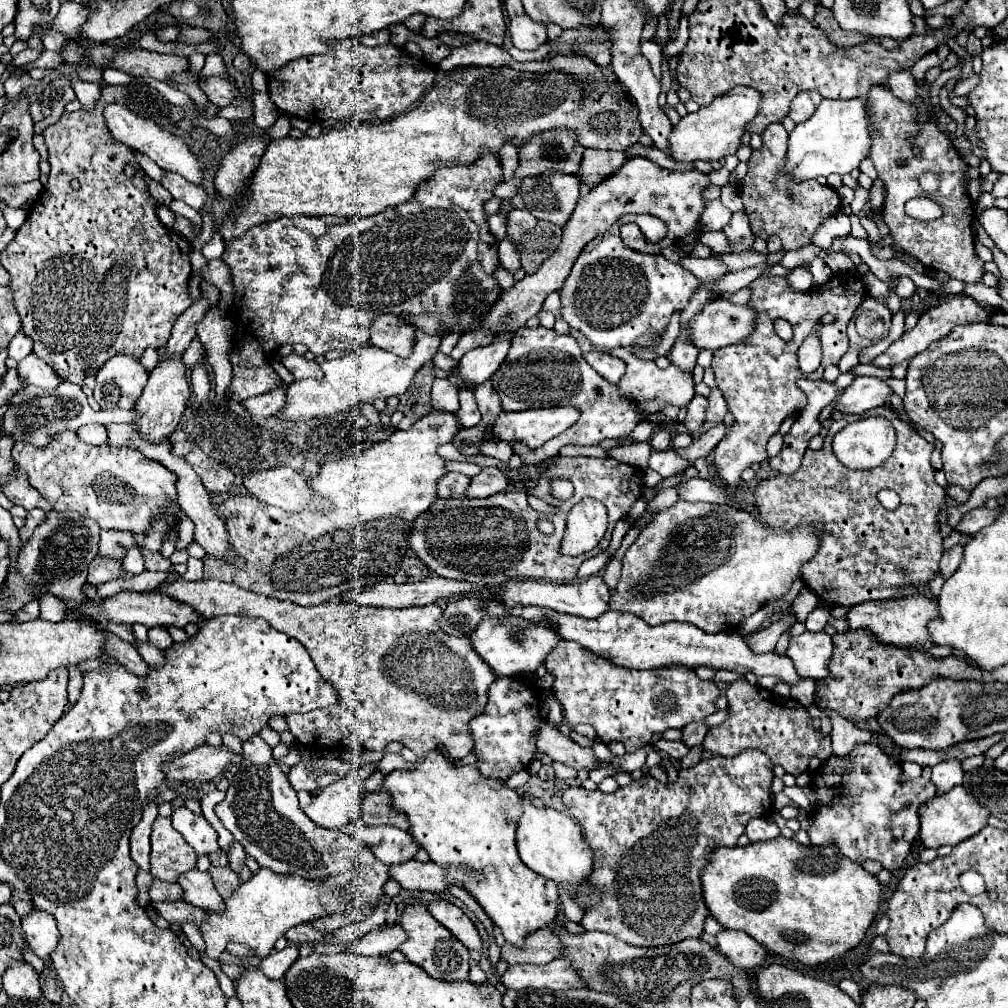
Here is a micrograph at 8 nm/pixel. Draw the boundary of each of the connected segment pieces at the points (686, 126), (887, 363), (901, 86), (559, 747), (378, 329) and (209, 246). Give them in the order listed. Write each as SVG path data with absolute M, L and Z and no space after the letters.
M734 87L728 93L714 97L710 105L700 107L696 113L684 115L678 125L674 125L670 135L672 157L678 161L696 161L696 159L720 159L736 153L742 145L742 135L746 133L746 125L758 115L762 93L752 87Z
M954 295L952 299L944 301L942 305L936 305L936 307L930 307L926 309L922 315L920 315L920 321L918 325L912 329L912 331L906 331L898 341L894 341L882 355L878 355L872 365L880 367L880 369L892 369L894 365L898 363L904 363L908 361L910 357L918 355L920 351L928 349L930 343L942 339L944 335L948 335L952 331L952 327L956 325L964 325L964 323L978 323L978 321L988 321L988 317L992 315L990 309L984 309L984 307L978 307L978 303L966 295Z
M888 71L888 83L886 85L900 99L904 99L904 101L914 99L914 77L910 71Z
M546 721L540 723L540 731L536 733L536 749L550 755L554 761L566 763L574 769L594 769L596 767L596 757L590 747L580 747L570 737L550 727Z
M380 315L370 325L370 343L404 357L412 349L412 325L398 315Z
M213 224L213 235L211 240L202 248L203 256L208 259L221 258L225 249L225 242L222 238L216 224Z

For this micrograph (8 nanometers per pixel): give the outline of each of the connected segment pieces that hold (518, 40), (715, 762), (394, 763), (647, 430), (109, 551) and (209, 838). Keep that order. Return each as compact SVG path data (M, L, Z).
M528 15L512 17L508 29L512 35L514 47L518 49L532 51L532 49L538 49L546 41L546 25L530 19Z
M746 751L746 757L714 755L690 769L680 769L678 779L668 783L644 775L640 781L618 787L614 793L588 791L584 787L566 789L562 801L570 815L582 825L584 841L594 853L588 883L600 891L600 901L584 909L580 927L584 931L610 933L634 947L666 947L690 937L700 937L704 933L704 921L710 915L704 903L700 875L712 851L718 847L736 847L746 823L752 817L770 813L772 767L774 763L762 751Z
M384 753L384 757L382 757L380 763L378 763L378 769L380 769L382 773L388 773L388 771L400 769L400 767L404 767L404 765L406 765L406 761L402 759L400 753Z
M644 421L644 423L640 423L638 431L634 431L634 435L630 435L630 439L634 439L634 441L648 441L648 439L654 435L656 429L658 429L656 423L652 423L652 421Z
M102 531L98 541L98 557L110 557L124 561L126 549L138 547L138 537L130 531Z
M186 807L174 809L174 813L172 813L172 825L174 825L174 829L178 833L182 833L182 837L196 851L198 857L210 855L210 853L220 849L218 835L210 827L210 823L204 817L194 815Z

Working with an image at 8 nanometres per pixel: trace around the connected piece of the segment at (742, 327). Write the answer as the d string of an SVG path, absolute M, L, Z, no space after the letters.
M726 297L714 299L692 319L690 339L700 349L720 349L750 337L756 329L758 311L750 305L736 305Z

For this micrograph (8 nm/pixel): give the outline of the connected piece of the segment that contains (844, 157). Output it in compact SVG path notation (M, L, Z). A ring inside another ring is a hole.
M824 99L814 115L798 123L788 139L788 155L782 175L794 181L806 181L816 177L828 177L832 173L846 175L860 165L868 155L870 133L868 133L868 113L864 99L850 101L828 101Z

